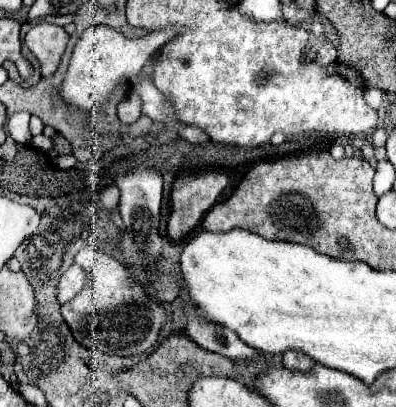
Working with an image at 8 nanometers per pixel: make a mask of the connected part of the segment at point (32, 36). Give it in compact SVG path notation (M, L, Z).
M47 22L31 26L25 37L26 46L41 62L43 76L51 76L59 68L67 42L69 34L61 26Z

